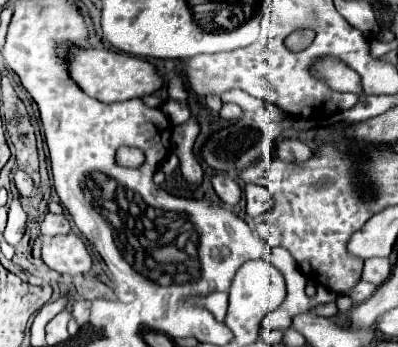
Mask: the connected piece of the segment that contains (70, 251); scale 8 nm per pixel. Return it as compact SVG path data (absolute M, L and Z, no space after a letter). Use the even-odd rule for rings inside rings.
M75 233L45 239L41 257L47 267L61 275L81 275L91 269L91 255Z

